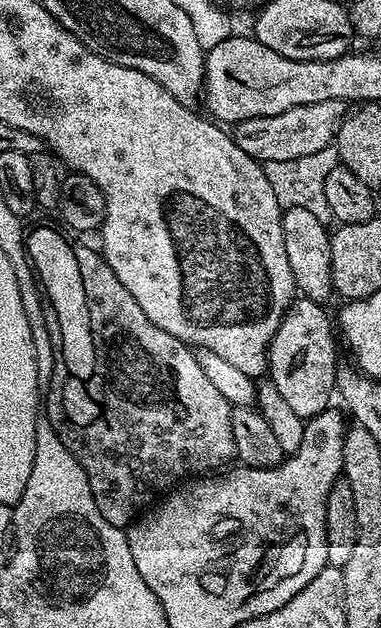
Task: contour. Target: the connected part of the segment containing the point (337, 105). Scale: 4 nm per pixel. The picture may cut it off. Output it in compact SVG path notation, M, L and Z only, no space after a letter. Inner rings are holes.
M333 99L310 106L296 106L287 112L279 112L279 116L243 120L232 127L233 142L239 144L247 156L256 158L262 164L311 156L336 139L337 130L347 114L345 108L344 101Z

